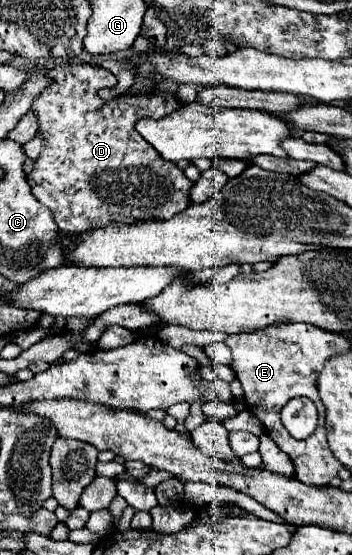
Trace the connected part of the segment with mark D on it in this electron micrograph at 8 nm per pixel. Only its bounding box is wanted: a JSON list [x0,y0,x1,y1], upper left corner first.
[28,64,192,234]

